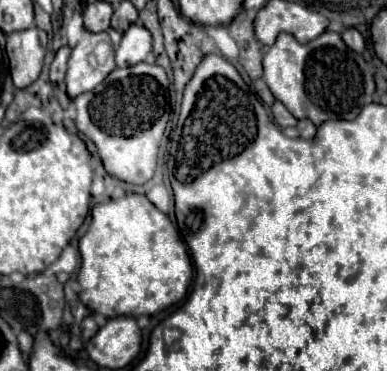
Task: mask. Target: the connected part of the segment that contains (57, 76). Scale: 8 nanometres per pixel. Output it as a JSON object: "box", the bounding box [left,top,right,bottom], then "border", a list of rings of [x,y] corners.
{"box":[51,45,71,83],"border":[[[67,45],[57,51],[57,55],[55,55],[53,63],[51,63],[51,81],[53,83],[61,83],[61,81],[64,81],[69,55],[71,55],[71,49]]]}

